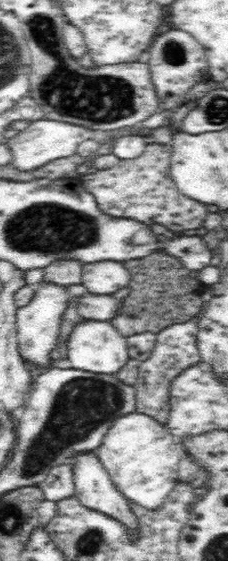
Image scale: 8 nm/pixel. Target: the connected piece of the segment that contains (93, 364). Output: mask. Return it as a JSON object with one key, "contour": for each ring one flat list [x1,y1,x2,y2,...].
{"contour":[[86,322,79,323,67,340,67,360,71,368,93,374,116,376,130,359,126,339,115,330,111,323]]}

